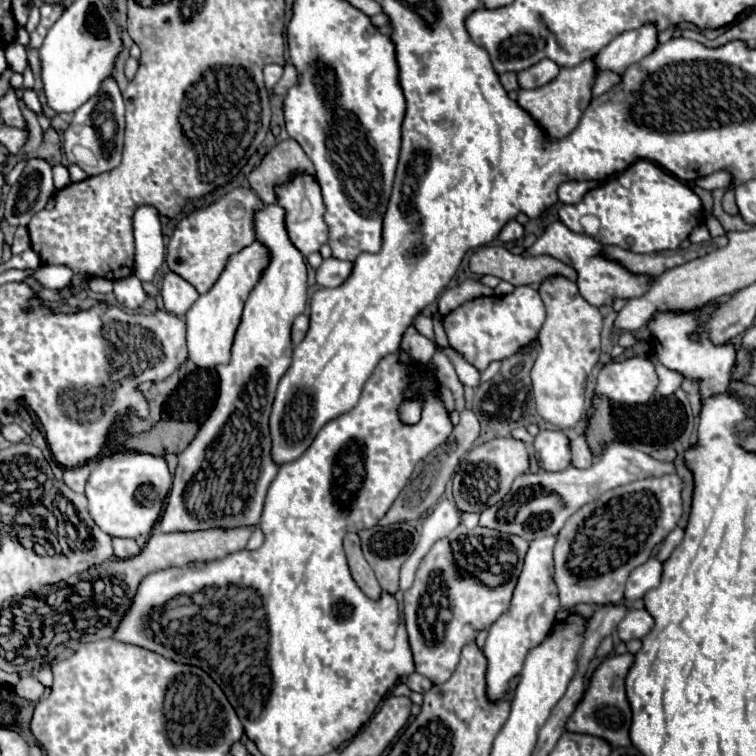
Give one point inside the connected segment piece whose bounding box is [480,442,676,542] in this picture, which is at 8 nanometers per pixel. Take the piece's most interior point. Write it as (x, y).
(538, 504)

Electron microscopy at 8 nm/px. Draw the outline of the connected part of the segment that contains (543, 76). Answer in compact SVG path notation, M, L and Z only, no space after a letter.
M548 58L540 60L538 64L522 70L518 74L518 82L520 82L520 88L540 88L544 84L548 84L550 80L556 78L560 66Z

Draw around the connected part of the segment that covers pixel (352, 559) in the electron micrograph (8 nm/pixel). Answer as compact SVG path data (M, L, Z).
M346 534L346 538L344 538L344 550L346 550L346 558L348 558L348 564L350 564L352 578L358 584L358 588L368 598L378 600L382 596L382 588L380 588L380 584L378 584L372 568L364 560L364 554L360 550L360 538L358 538L358 534Z

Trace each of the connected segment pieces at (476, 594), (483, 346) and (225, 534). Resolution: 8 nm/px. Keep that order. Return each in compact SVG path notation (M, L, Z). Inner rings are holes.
M438 540L422 558L412 588L404 592L406 630L416 672L424 674L432 684L446 682L458 664L462 648L474 642L480 630L488 630L508 612L516 578L518 576L512 576L504 586L496 588L472 584L472 576L462 576L456 570L454 560L450 560L450 548L444 548L442 540Z
M518 286L512 294L492 296L492 298L476 298L464 302L448 316L444 316L444 330L448 334L450 346L458 350L470 364L474 364L480 372L494 360L504 360L518 352L518 348L530 344L544 324L544 304L540 300L538 290L532 286Z
M240 526L240 528L208 528L208 530L196 530L196 532L170 532L164 534L160 530L154 530L148 544L142 548L142 552L128 560L116 560L106 562L100 566L100 572L106 576L116 576L118 580L126 582L130 586L130 592L134 594L140 580L156 570L172 568L172 566L184 566L188 562L208 562L214 558L222 558L230 552L244 550L250 534L256 530L256 526Z

